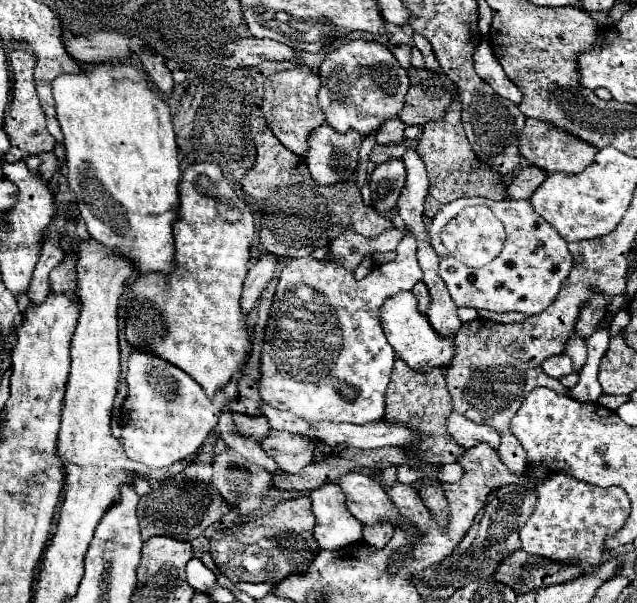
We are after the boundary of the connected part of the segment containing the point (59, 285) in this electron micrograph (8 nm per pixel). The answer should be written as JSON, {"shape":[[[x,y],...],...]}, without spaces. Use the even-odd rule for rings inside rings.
{"shape":[[[67,253],[63,261],[53,267],[49,285],[53,293],[63,293],[69,295],[69,299],[77,299],[77,255]]]}

